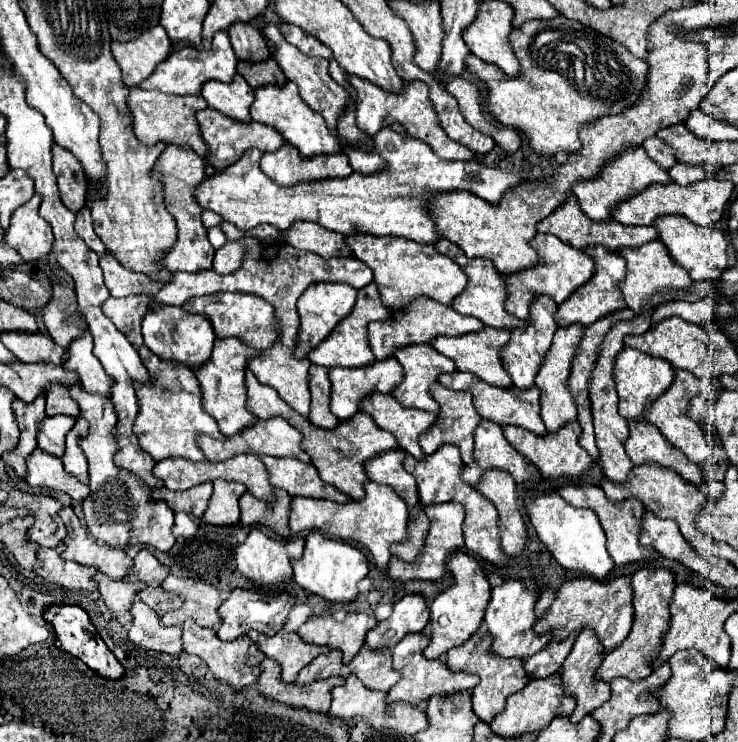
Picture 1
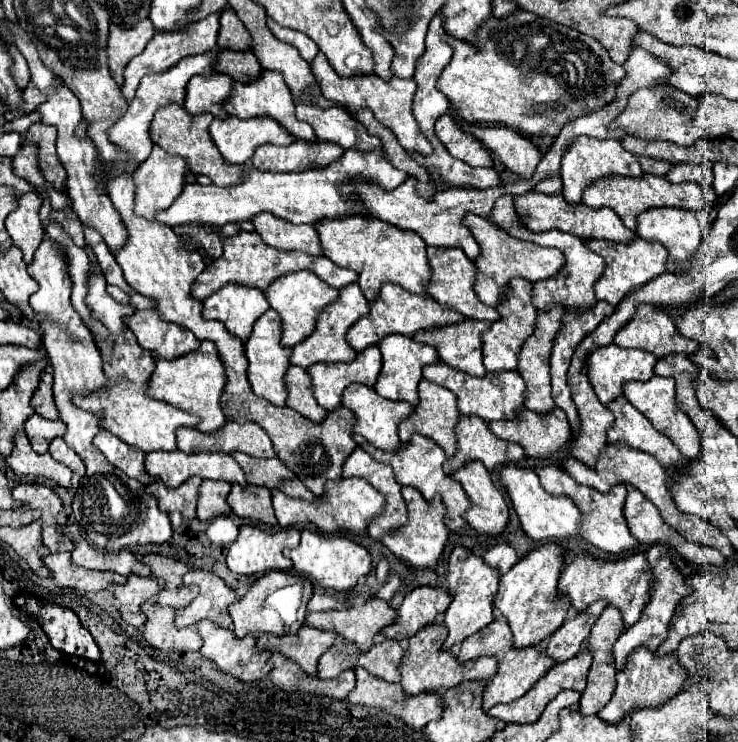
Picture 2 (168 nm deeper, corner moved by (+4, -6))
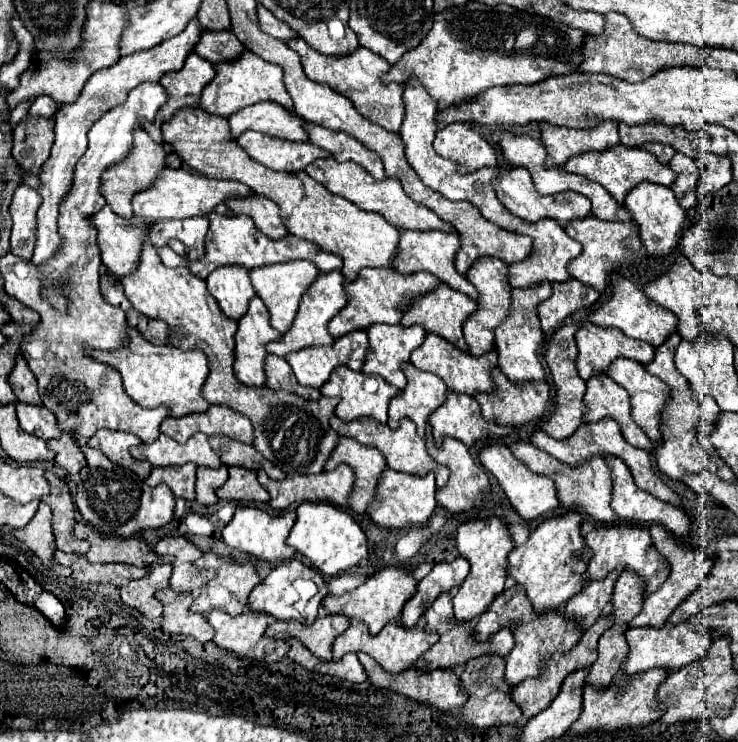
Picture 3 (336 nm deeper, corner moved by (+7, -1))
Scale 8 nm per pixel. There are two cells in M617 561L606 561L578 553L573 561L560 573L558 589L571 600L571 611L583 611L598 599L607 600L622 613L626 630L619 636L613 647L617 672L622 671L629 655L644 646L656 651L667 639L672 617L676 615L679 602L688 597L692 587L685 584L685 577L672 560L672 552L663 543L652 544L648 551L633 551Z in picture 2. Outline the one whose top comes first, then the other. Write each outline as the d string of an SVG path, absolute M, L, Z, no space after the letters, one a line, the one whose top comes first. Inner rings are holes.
M663 543L652 544L650 550L646 551L647 561L650 571L654 576L654 586L651 592L649 604L641 612L641 618L626 628L619 636L613 647L614 663L617 672L622 671L629 655L637 648L644 646L650 651L656 651L659 645L667 639L669 626L672 623L672 617L676 615L679 602L688 597L692 592L692 587L685 584L685 577L672 560L672 552L668 545Z
M644 550L627 553L627 557L617 561L606 561L578 553L574 555L573 561L560 573L558 589L571 600L571 611L583 611L598 599L607 600L607 604L613 605L622 613L625 627L634 625L645 606L649 604L651 592L654 586L654 576L650 571L647 555Z

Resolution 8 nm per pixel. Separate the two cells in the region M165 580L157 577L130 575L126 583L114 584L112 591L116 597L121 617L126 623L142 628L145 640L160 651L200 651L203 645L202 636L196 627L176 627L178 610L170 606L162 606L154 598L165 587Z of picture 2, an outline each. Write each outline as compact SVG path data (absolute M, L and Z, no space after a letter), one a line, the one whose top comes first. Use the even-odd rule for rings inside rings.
M139 575L128 576L124 584L114 584L112 591L123 620L134 627L142 628L147 622L147 617L142 610L143 603L154 599L165 585L163 579Z
M151 599L142 605L147 622L142 626L145 640L160 651L200 651L203 645L202 636L196 627L176 627L178 610L162 606Z

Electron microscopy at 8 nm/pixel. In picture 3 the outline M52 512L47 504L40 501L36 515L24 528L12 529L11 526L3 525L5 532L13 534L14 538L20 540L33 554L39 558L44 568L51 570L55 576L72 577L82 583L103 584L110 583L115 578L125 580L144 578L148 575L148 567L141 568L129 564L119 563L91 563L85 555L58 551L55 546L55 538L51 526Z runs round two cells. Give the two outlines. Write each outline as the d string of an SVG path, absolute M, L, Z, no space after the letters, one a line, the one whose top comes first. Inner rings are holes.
M40 501L36 515L24 528L12 529L11 526L3 525L5 532L13 534L33 554L39 558L44 568L51 570L55 576L71 577L72 569L64 567L54 561L55 538L51 526L52 512L47 504Z
M54 551L54 561L72 569L71 577L82 583L110 583L115 578L125 580L144 578L148 567L141 568L119 563L91 563L85 555Z

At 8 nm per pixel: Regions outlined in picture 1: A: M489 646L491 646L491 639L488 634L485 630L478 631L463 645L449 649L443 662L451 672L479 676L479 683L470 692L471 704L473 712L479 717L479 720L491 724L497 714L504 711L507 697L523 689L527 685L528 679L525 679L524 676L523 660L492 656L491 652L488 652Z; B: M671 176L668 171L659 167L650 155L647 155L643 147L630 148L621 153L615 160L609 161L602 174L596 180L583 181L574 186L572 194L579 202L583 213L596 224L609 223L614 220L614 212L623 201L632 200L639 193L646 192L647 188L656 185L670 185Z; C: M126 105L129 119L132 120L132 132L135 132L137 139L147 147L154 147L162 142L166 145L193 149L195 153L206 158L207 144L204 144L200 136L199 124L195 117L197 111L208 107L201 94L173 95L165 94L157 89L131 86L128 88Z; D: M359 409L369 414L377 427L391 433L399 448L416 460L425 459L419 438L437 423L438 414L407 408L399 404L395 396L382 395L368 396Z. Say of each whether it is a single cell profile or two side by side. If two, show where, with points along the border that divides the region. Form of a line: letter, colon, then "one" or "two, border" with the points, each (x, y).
A: one
B: one
C: one
D: one

